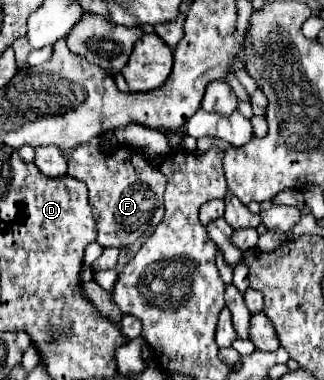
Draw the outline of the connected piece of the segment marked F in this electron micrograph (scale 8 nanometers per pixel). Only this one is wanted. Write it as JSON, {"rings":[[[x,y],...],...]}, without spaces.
{"rings":[[[81,144],[73,150],[69,158],[69,176],[83,180],[89,188],[89,204],[93,208],[93,218],[97,222],[97,242],[103,248],[125,248],[137,242],[139,238],[151,236],[155,226],[163,220],[163,192],[165,192],[165,174],[157,164],[149,162],[145,154],[129,144],[121,144],[121,148],[113,148],[113,152],[101,152],[101,146]]]}

